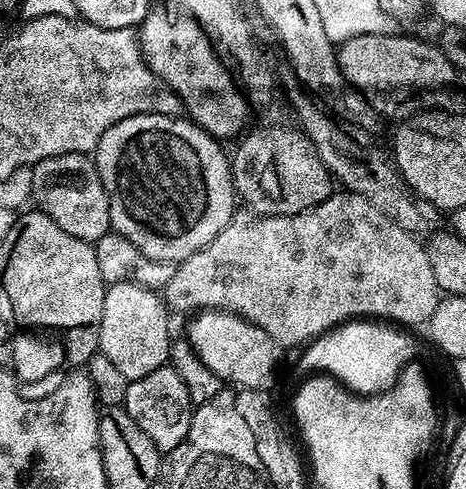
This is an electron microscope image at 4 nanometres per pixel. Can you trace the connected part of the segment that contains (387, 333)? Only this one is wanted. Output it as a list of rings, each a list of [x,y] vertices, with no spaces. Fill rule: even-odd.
[[[354,319],[304,346],[301,365],[306,374],[328,375],[358,395],[381,393],[391,388],[397,382],[397,374],[416,358],[413,356],[417,353],[417,345],[405,333],[408,332],[385,323]]]

